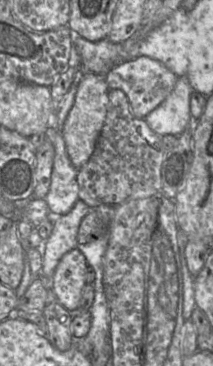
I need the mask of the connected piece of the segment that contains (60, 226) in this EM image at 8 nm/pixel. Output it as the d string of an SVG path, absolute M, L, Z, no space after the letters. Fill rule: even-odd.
M77 200L67 214L55 216L53 230L47 240L43 240L37 227L33 227L28 239L22 239L25 251L36 248L42 255L42 279L50 288L54 271L64 254L78 247L77 233L82 219L90 211L82 200Z

